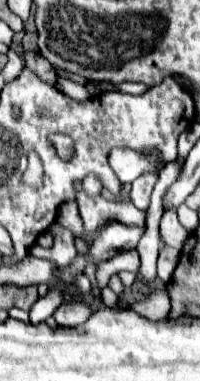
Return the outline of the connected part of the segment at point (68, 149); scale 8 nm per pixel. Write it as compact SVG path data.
M54 134L54 136L50 136L50 144L54 144L56 152L58 152L62 158L70 158L70 156L74 156L74 142L70 142L68 136Z

